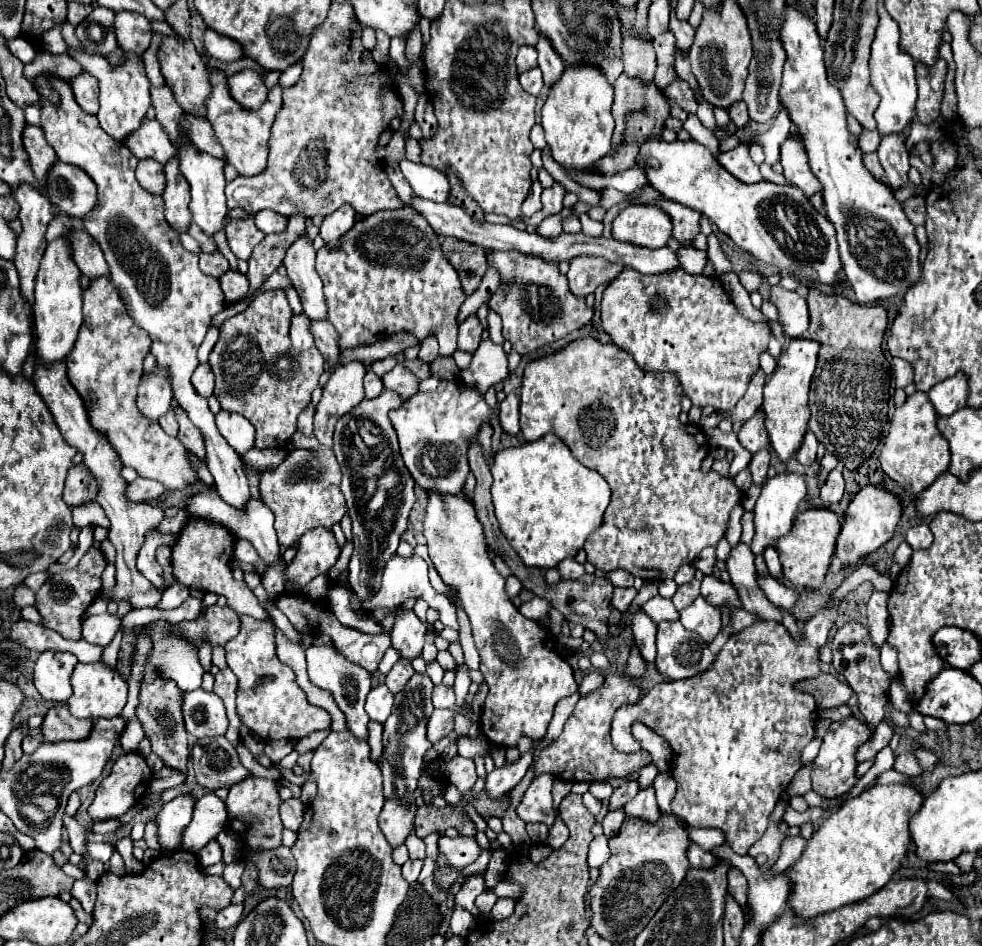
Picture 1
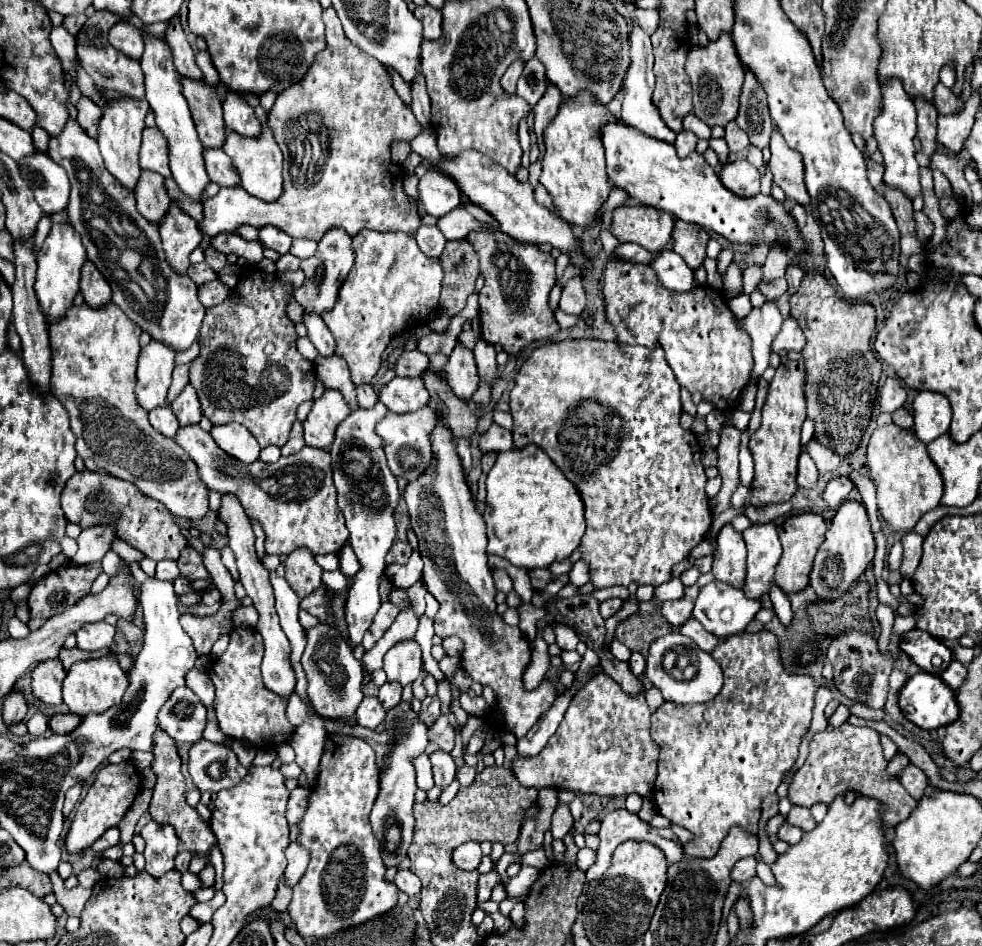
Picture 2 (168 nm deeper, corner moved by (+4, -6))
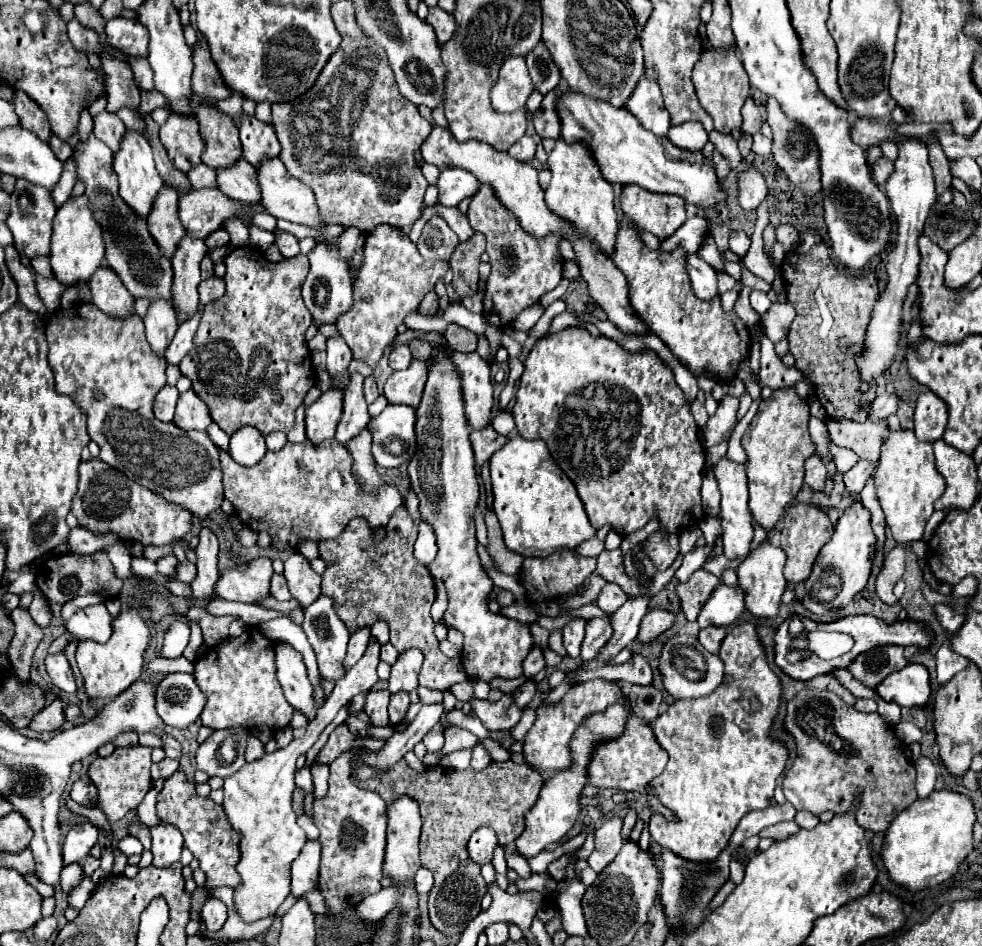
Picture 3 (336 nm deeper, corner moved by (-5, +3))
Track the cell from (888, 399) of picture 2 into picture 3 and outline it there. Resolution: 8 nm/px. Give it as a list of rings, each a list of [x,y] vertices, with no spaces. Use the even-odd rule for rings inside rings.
[[[878,392],[878,396],[872,402],[870,414],[876,416],[876,418],[888,418],[890,414],[896,414],[900,402],[902,402],[902,396],[898,392],[892,392],[892,394]]]

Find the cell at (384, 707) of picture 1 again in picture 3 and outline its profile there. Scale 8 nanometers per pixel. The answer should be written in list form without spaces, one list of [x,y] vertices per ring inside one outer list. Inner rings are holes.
[[[372,690],[366,698],[366,706],[364,712],[372,718],[372,724],[376,726],[388,726],[388,700],[390,700],[390,692],[388,690]]]

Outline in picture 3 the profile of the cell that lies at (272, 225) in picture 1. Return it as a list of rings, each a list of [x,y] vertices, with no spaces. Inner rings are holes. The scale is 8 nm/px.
[[[276,230],[274,234],[276,234],[276,244],[278,244],[284,258],[292,258],[292,256],[296,256],[300,252],[298,238],[294,234],[284,232],[284,230]]]

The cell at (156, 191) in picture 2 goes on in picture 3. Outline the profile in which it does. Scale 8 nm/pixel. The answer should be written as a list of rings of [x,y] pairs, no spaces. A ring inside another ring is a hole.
[[[162,186],[158,192],[158,198],[154,200],[154,206],[148,214],[148,226],[154,240],[158,240],[160,248],[164,248],[164,254],[172,258],[178,242],[184,236],[184,226],[178,218],[178,194],[170,186]]]

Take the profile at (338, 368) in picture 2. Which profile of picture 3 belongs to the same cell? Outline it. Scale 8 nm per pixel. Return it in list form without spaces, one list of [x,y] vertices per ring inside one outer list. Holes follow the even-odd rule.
[[[352,374],[350,382],[346,384],[344,414],[342,414],[342,420],[336,430],[336,440],[340,440],[340,444],[346,444],[352,436],[356,436],[356,432],[366,428],[370,422],[368,404],[364,400],[364,392],[362,392],[362,382],[364,382],[364,376]]]

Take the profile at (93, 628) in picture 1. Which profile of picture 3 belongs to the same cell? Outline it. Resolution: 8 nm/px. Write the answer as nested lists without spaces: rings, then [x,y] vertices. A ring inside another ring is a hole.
[[[104,604],[88,606],[66,620],[66,630],[72,632],[78,640],[106,642],[112,636],[112,616]]]

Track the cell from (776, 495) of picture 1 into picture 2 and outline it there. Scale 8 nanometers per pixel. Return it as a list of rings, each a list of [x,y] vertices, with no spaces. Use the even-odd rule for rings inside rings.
[[[773,523],[751,525],[747,531],[743,531],[743,539],[747,543],[747,577],[743,593],[749,599],[763,601],[775,583],[773,575],[781,557],[779,533]]]

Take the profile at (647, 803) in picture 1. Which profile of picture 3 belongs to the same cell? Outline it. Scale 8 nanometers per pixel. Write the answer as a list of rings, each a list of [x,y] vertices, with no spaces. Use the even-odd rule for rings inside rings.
[[[612,816],[594,830],[596,848],[588,858],[588,864],[594,872],[600,872],[604,866],[608,866],[610,860],[620,852],[620,848],[624,844],[622,826],[624,826],[624,820],[620,816]]]

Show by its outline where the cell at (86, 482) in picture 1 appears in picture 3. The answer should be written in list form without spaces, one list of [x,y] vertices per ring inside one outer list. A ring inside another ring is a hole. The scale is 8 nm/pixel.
[[[92,458],[82,462],[78,468],[80,480],[78,490],[72,500],[72,514],[78,518],[80,526],[92,528],[92,532],[116,532],[120,540],[136,540],[152,546],[166,546],[174,540],[184,538],[192,528],[192,514],[178,504],[164,500],[160,494],[142,488],[120,470],[108,466],[106,462]]]

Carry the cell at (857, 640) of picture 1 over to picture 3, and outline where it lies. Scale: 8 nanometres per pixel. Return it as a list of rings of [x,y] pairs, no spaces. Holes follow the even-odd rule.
[[[880,646],[856,656],[848,670],[864,686],[876,688],[886,676],[902,670],[906,664],[902,646]]]

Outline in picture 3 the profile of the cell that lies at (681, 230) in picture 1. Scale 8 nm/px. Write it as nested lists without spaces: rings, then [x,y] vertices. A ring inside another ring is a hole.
[[[708,234],[708,236],[704,238],[704,242],[702,242],[700,250],[698,250],[698,256],[700,256],[702,260],[706,260],[714,270],[724,270],[724,268],[722,268],[722,262],[720,262],[720,252],[718,252],[718,248],[716,248],[716,244],[714,244],[714,236],[712,236],[712,234]]]

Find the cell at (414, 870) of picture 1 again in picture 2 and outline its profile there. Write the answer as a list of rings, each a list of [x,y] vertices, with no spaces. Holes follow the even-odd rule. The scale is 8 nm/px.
[[[407,869],[407,871],[397,871],[397,875],[395,875],[395,885],[397,885],[403,893],[407,893],[409,897],[413,897],[413,895],[417,895],[417,893],[421,891],[421,881],[419,881],[419,877],[417,877],[415,873],[411,873],[409,869]]]

